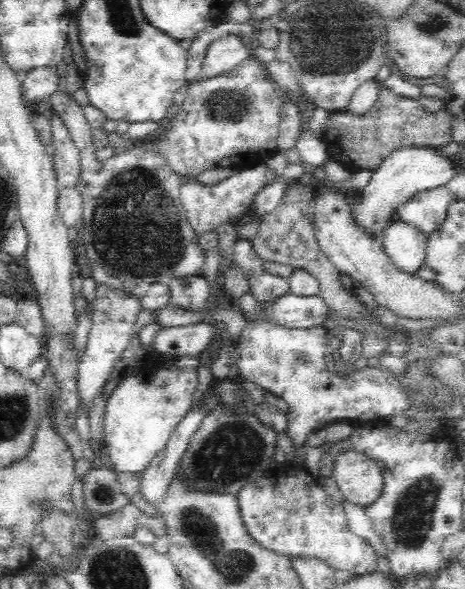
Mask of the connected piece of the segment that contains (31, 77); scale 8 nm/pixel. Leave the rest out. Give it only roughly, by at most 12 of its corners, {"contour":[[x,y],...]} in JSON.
{"contour":[[55,67],[21,75],[31,108],[59,89]]}

